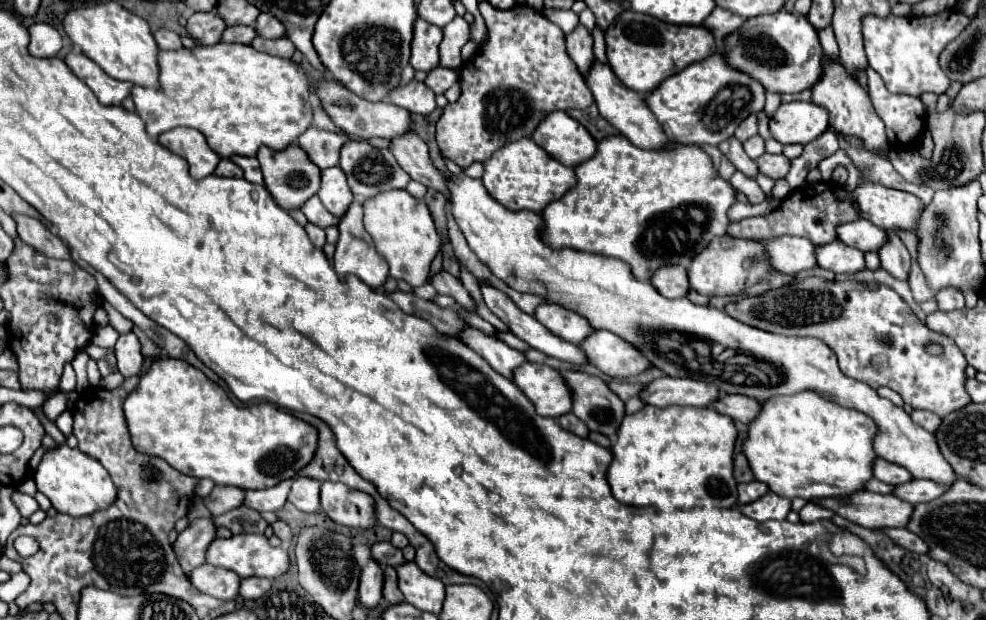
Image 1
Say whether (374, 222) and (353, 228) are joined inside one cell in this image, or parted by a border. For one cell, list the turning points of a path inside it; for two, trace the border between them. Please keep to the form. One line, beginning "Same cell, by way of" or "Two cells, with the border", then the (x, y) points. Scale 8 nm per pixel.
Two cells, with the border (361, 201), (364, 227), (370, 234), (376, 251), (388, 262), (389, 276)

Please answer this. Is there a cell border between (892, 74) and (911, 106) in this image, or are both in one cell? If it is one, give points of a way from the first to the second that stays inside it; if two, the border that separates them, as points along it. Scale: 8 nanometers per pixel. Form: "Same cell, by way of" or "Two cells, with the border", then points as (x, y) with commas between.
Two cells, with the border (868, 65), (880, 74), (886, 89), (890, 93), (921, 97)

